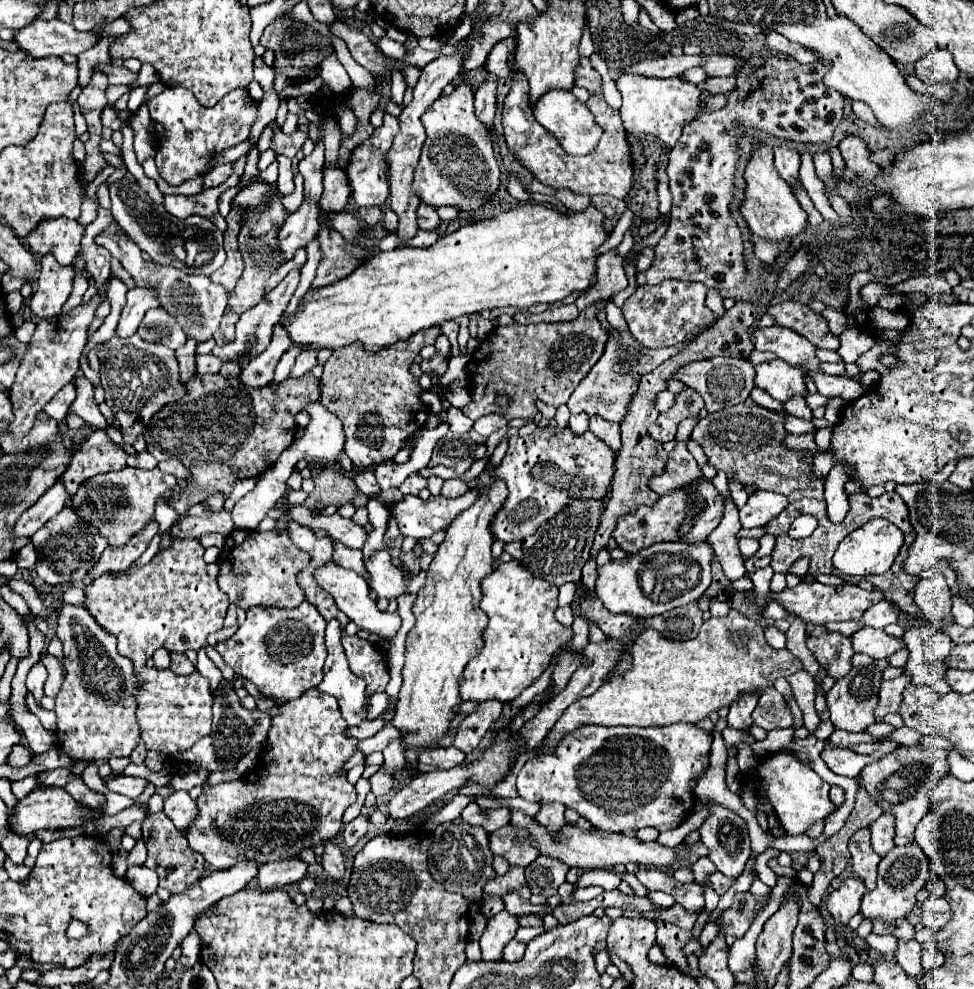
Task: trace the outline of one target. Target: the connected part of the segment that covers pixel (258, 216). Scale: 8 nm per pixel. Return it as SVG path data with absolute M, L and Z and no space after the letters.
M254 180L246 188L242 188L232 204L240 210L240 234L238 234L238 248L244 258L244 272L236 284L236 288L230 292L230 300L225 309L220 332L215 332L213 339L216 345L223 346L234 341L235 327L244 310L250 310L250 306L256 306L260 298L264 296L264 288L268 278L284 264L282 254L278 254L278 230L282 228L282 222L290 216L288 210L282 204L282 194L278 192L276 184L268 184L262 180Z

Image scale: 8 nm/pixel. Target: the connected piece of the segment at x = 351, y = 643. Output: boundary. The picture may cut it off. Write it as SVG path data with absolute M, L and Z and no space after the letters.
M342 636L342 644L352 672L366 682L366 692L384 692L390 680L386 656L374 644L362 638Z

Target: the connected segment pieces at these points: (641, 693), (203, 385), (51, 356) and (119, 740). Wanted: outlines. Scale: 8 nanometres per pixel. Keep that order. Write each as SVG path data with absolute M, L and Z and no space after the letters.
M730 610L724 618L710 618L700 628L700 634L694 640L666 640L656 630L648 628L632 646L632 670L624 676L612 678L604 682L592 696L576 700L562 718L554 724L548 738L544 740L544 748L540 754L552 752L554 746L560 742L560 738L566 732L572 732L574 728L582 724L600 724L600 726L670 726L676 722L690 722L698 724L708 714L718 712L720 708L730 706L740 694L744 692L762 692L774 682L784 676L792 676L798 670L804 670L804 664L800 658L796 658L788 650L774 650L766 642L760 646L760 624L752 622L750 618L742 616L738 610Z
M224 362L218 374L196 374L186 382L186 396L176 404L164 406L152 418L144 434L148 452L156 460L178 458L194 472L180 500L170 502L182 518L188 516L194 504L214 494L228 498L240 478L260 476L274 466L278 456L294 440L294 414L300 412L306 402L320 398L320 380L310 372L300 378L286 378L280 384L270 382L262 388L242 384L240 374L238 378L226 378L226 374L238 374L238 366Z
M94 296L94 300L86 306L76 306L68 316L60 316L60 320L44 320L38 324L34 338L30 340L30 348L24 354L24 360L20 364L16 382L12 386L10 400L14 404L14 416L16 420L8 426L8 432L14 438L24 438L32 426L34 426L34 418L36 414L44 408L44 404L68 382L74 380L74 374L78 370L78 362L80 362L80 354L86 346L86 338L88 338L88 326L94 318L96 312L96 304L98 304L98 296Z
M64 604L60 608L56 636L64 644L64 666L68 672L56 696L56 738L60 750L72 760L102 760L112 756L130 756L134 746L138 746L140 742L140 726L136 718L138 702L134 702L134 698L138 696L138 678L134 676L134 664L130 664L130 658L118 654L114 636L102 630L102 626L98 626L98 622L94 622L94 618L90 618L90 612L82 606Z

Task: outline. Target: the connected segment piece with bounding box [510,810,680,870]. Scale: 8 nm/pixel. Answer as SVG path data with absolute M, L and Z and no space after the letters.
M512 810L512 820L510 822L518 828L528 828L528 832L534 838L540 854L554 856L554 858L562 860L568 866L578 866L578 868L584 868L584 870L612 868L616 864L628 864L628 862L634 862L634 864L646 866L646 868L650 868L650 866L666 868L668 864L672 864L680 858L678 848L670 848L670 846L664 846L660 842L644 842L644 840L640 840L636 836L628 836L628 834L610 834L610 832L602 832L602 830L596 830L596 828L580 830L576 826L566 826L560 832L558 842L554 842L546 828L542 828L534 818L526 816L520 810Z

